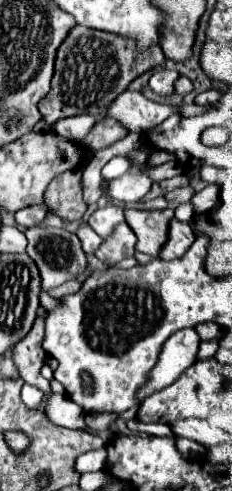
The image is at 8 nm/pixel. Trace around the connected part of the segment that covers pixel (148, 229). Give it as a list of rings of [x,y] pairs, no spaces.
[[[126,208],[124,216],[128,226],[138,236],[136,250],[146,252],[150,256],[158,256],[168,240],[168,228],[170,228],[170,220],[174,218],[174,210],[146,212],[146,210]]]

